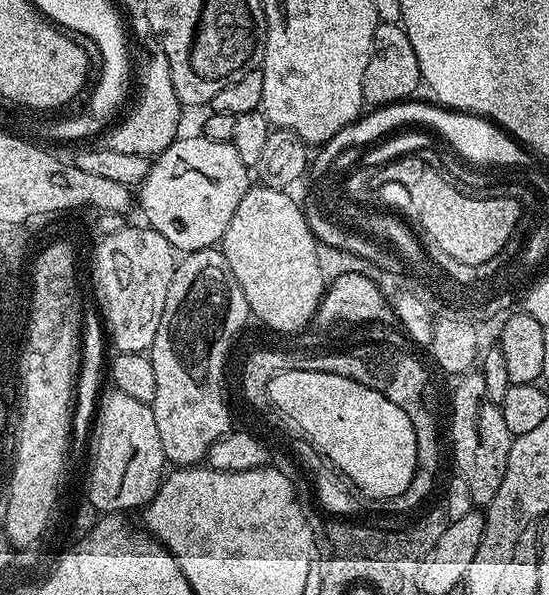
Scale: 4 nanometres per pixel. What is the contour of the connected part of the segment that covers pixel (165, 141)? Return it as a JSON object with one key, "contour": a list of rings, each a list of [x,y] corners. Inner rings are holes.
{"contour":[[[157,39],[149,40],[143,45],[135,44],[132,49],[138,102],[135,103],[134,110],[130,114],[127,112],[105,134],[104,145],[112,151],[121,151],[128,155],[144,155],[153,159],[163,153],[173,141],[178,140],[180,136],[178,124],[181,121],[184,106],[176,95],[176,87],[172,87],[172,71],[168,71],[168,55],[164,55],[164,47],[160,47]]]}

